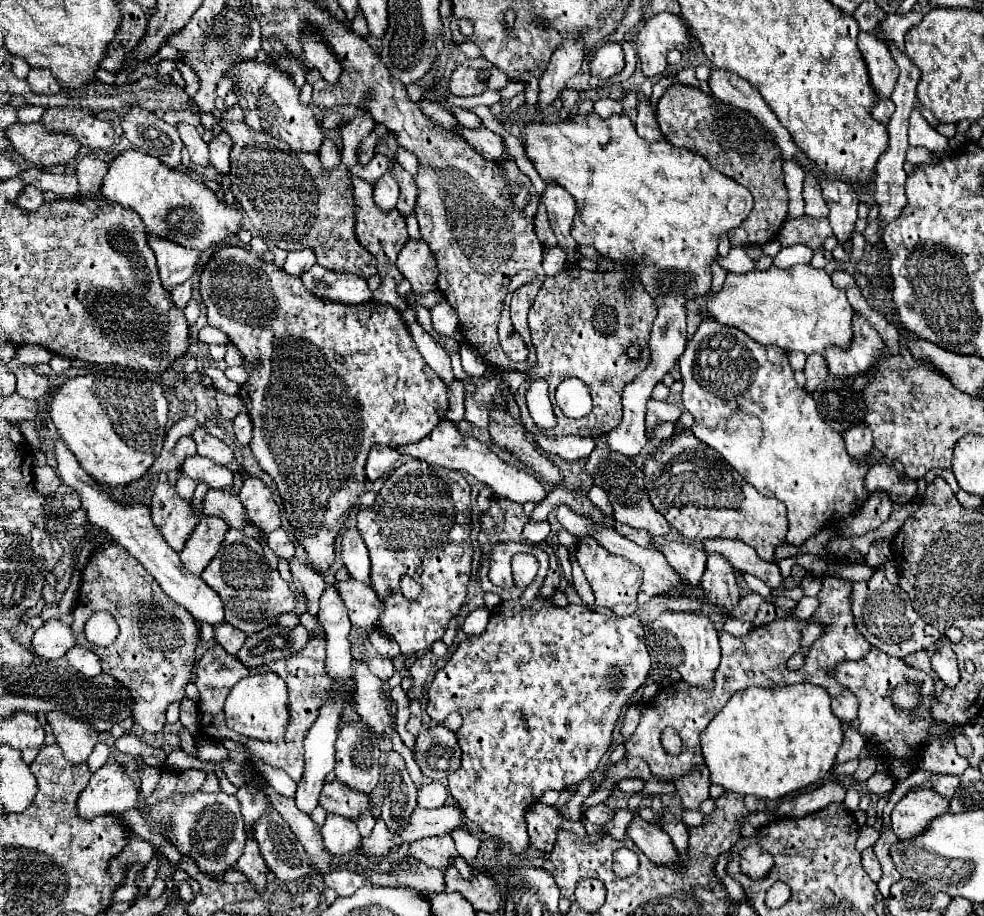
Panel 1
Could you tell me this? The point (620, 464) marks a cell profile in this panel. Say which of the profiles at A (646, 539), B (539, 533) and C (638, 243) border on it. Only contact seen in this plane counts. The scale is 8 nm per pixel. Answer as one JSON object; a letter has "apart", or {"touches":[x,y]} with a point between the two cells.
{"A":{"touches":[643,528]},"B":"apart","C":{"touches":[615,449]}}

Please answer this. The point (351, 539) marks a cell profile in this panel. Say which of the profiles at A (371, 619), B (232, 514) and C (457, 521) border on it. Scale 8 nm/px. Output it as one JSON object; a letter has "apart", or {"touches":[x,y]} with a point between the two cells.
{"A":{"touches":[360,582]},"B":"apart","C":{"touches":[367,550]}}

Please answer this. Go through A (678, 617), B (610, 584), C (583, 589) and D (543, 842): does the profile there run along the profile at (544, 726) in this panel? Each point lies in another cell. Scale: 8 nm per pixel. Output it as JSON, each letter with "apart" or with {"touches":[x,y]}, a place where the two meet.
{"A":{"touches":[646,644]},"B":{"touches":[604,608]},"C":{"touches":[587,606]},"D":{"touches":[526,823]}}

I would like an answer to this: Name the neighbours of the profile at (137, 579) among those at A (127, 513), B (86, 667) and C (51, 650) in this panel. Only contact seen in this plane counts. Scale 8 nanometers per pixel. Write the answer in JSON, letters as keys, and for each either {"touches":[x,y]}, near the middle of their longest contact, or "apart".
{"A":{"touches":[155,580]},"B":{"touches":[93,652]},"C":{"touches":[73,635]}}

